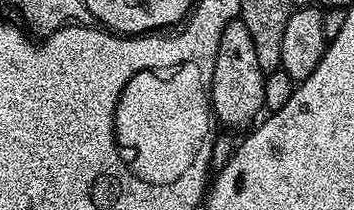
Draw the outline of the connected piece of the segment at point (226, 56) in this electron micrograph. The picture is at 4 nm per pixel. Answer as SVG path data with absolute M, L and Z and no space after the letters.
M241 19L231 21L225 31L221 31L217 59L209 74L209 96L214 120L218 124L220 121L223 127L231 131L236 131L235 129L241 128L242 125L250 126L265 109L264 76L265 70L261 63L257 63L257 50L253 47L253 38L249 36L249 27L245 27Z

